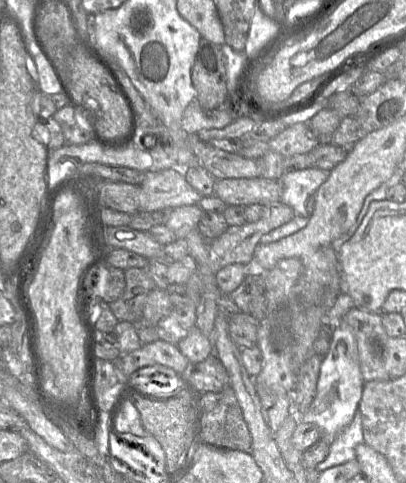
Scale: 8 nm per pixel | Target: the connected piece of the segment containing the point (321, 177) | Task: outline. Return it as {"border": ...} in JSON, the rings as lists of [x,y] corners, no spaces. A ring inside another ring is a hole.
{"border":[[[317,167],[285,172],[279,179],[283,188],[281,203],[292,207],[296,216],[309,219],[311,215],[306,211],[306,200],[316,193],[328,179],[330,172]]]}

